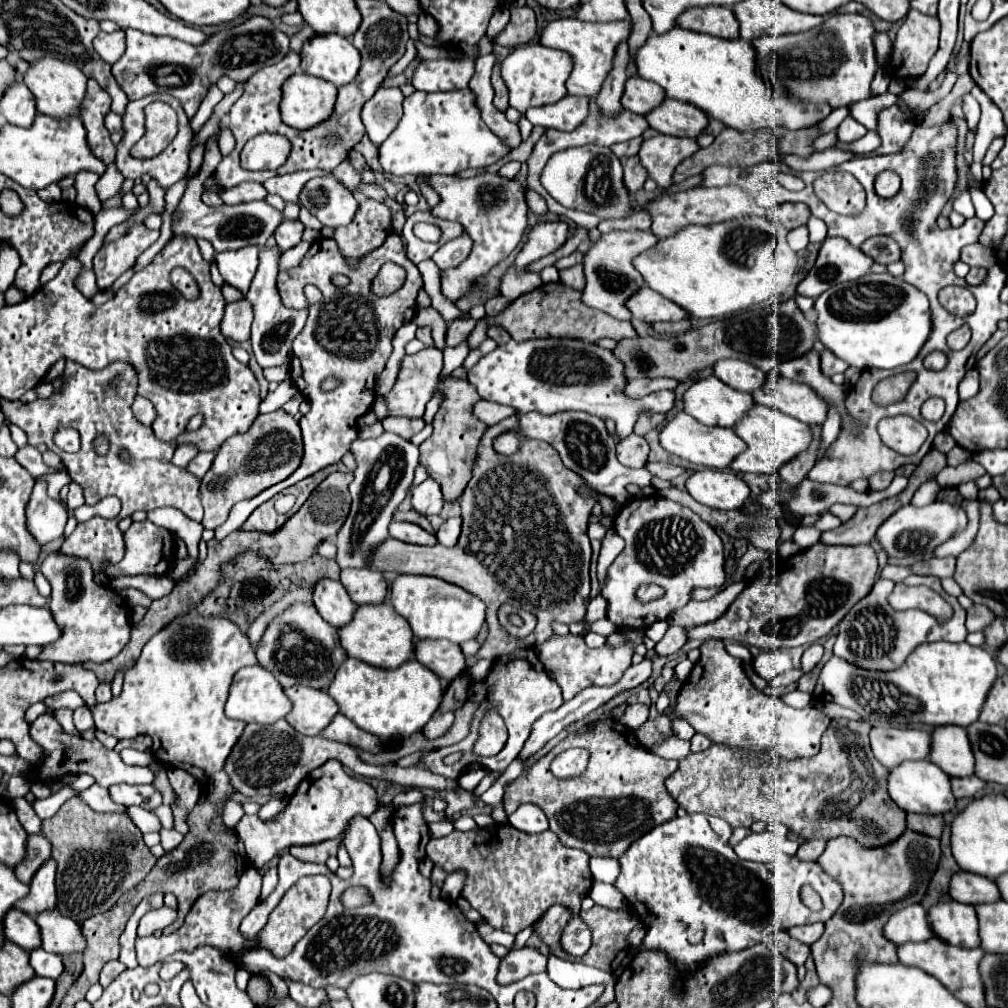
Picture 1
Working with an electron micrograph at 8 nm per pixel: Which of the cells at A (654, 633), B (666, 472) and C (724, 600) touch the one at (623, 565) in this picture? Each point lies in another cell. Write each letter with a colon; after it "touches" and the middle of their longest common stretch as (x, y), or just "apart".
A: touches (655, 622)
B: apart
C: touches (676, 608)

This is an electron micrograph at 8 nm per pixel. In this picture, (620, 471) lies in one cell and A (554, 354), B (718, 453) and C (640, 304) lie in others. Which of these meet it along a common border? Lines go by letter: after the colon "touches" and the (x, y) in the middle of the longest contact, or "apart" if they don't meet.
A: touches (563, 410)
B: apart
C: apart

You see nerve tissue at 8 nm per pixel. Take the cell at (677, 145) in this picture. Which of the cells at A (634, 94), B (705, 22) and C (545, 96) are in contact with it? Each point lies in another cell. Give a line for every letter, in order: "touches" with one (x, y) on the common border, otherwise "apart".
A: apart
B: apart
C: apart

